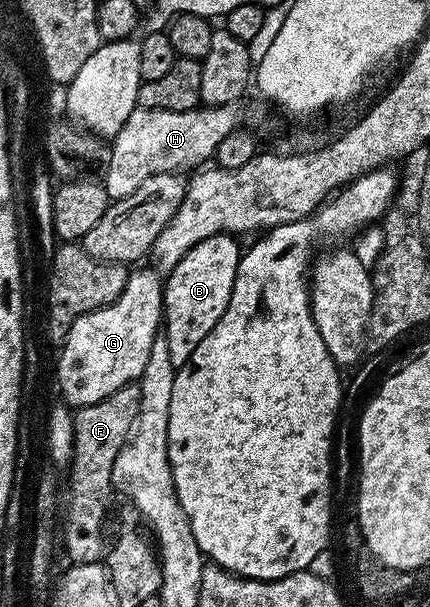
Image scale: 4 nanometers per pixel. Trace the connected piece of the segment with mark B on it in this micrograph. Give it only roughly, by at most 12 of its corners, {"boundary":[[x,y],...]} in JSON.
{"boundary":[[217,232],[165,277],[164,335],[176,366],[232,298],[240,247]]}

